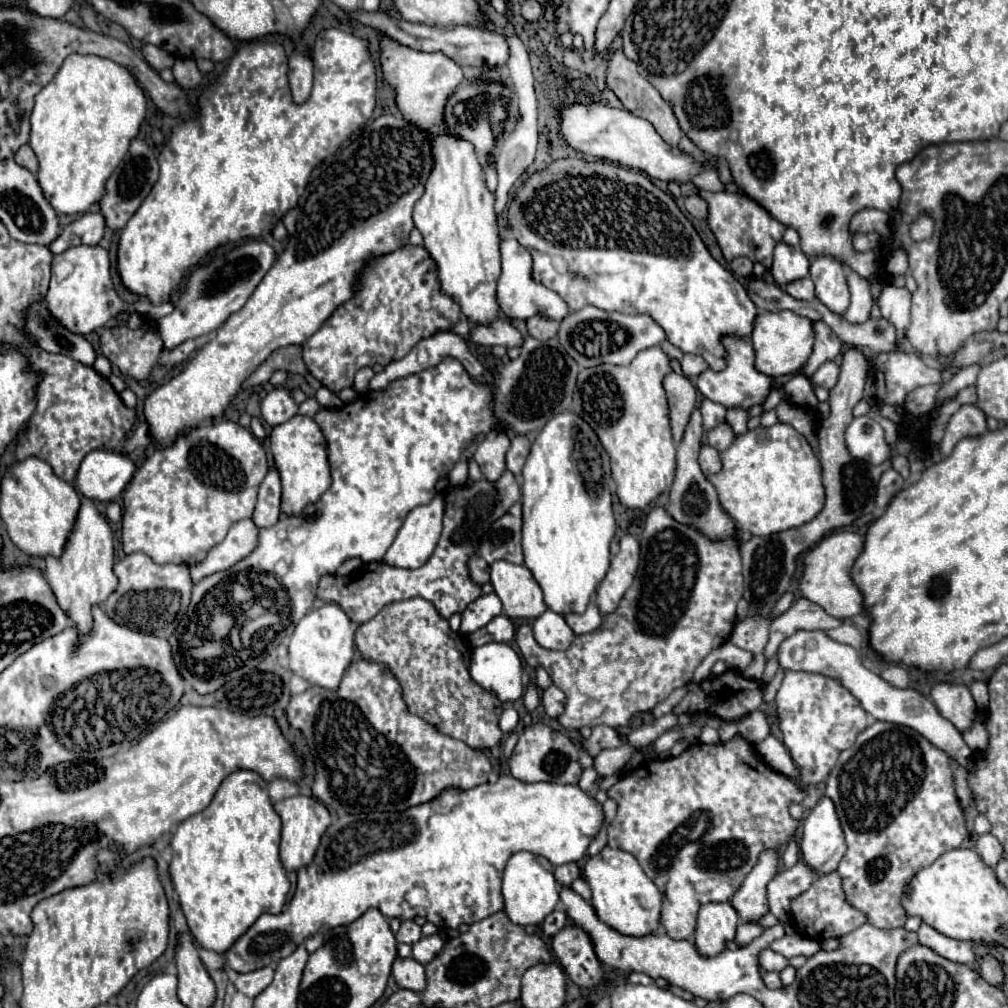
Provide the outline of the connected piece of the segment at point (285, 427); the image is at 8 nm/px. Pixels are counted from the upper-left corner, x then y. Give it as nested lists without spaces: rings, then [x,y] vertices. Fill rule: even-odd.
[[[297,414],[291,420],[273,428],[271,452],[275,458],[275,466],[281,474],[281,482],[283,482],[281,512],[297,516],[303,512],[307,504],[317,502],[317,498],[321,498],[321,494],[325,494],[325,490],[331,486],[329,454],[325,446],[325,436],[313,418]]]

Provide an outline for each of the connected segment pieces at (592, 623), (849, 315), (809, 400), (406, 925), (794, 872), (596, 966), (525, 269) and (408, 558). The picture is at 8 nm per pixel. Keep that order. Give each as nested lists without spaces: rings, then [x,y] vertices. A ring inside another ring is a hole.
[[[591,602],[583,614],[567,614],[565,622],[579,636],[579,634],[589,634],[589,632],[597,630],[601,626],[603,618],[599,614],[599,608]]]
[[[849,272],[847,282],[849,282],[849,292],[851,292],[851,304],[843,316],[853,324],[867,322],[869,314],[871,314],[871,306],[873,306],[869,282],[865,278],[857,276],[855,272]]]
[[[795,374],[791,376],[785,384],[785,398],[797,406],[809,406],[809,408],[817,408],[817,398],[813,392],[813,386],[809,382],[809,378],[805,378],[803,374]]]
[[[403,920],[401,928],[397,932],[397,942],[415,944],[421,938],[421,926],[415,924],[415,920]]]
[[[797,862],[791,870],[781,870],[779,874],[775,874],[767,886],[771,914],[777,916],[779,922],[785,922],[789,918],[791,900],[805,892],[813,884],[813,880],[815,872],[803,862]]]
[[[565,926],[551,940],[551,948],[565,974],[585,988],[593,988],[603,978],[601,962],[593,952],[591,938],[579,926]]]
[[[501,240],[501,276],[497,282],[497,304],[501,312],[511,320],[529,320],[535,314],[545,314],[547,318],[553,318],[561,322],[565,314],[569,314],[569,308],[565,306],[563,298],[559,298],[555,292],[547,290],[543,284],[535,282],[531,276],[531,254],[525,250],[517,240]]]
[[[435,496],[431,504],[413,508],[385,554],[385,562],[395,568],[419,568],[433,554],[441,536],[445,502]]]

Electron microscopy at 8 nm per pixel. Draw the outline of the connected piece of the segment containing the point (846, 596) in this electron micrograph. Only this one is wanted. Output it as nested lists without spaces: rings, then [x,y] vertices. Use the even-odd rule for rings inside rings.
[[[835,530],[819,540],[805,556],[803,556],[803,574],[799,580],[799,590],[803,598],[819,604],[827,614],[845,620],[853,614],[863,612],[863,596],[855,588],[849,570],[857,556],[863,550],[863,538],[849,530]]]

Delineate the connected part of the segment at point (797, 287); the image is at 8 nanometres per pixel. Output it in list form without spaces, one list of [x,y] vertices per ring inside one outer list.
[[[809,276],[787,284],[785,290],[787,290],[793,298],[797,298],[797,300],[815,300],[815,288],[813,288],[813,282],[811,282]]]

